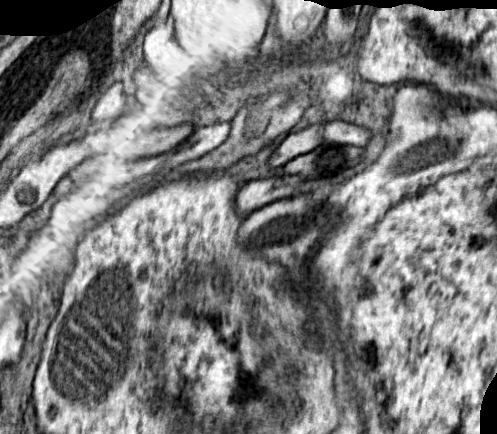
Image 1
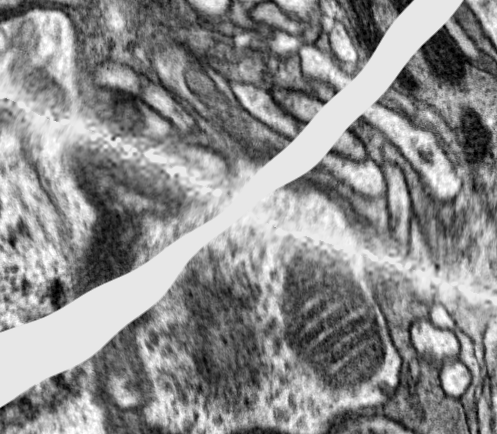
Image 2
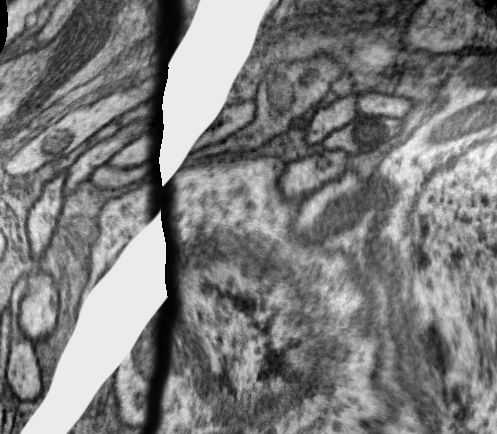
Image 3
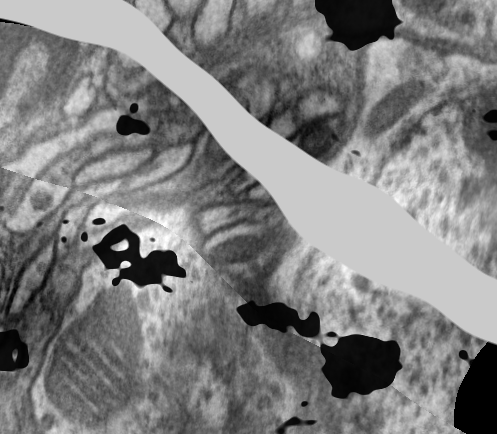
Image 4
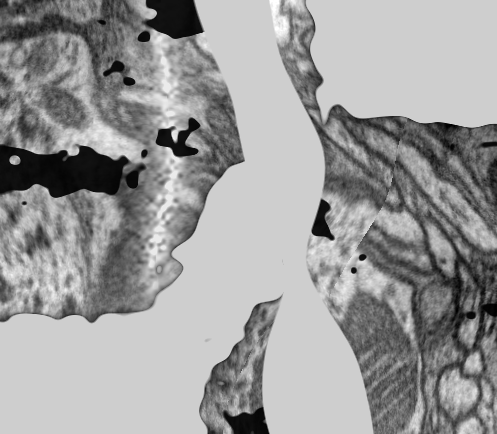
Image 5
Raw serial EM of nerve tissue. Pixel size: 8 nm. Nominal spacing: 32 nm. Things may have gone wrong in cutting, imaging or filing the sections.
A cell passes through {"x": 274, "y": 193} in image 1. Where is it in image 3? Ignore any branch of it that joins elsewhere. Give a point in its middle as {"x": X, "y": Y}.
{"x": 301, "y": 176}

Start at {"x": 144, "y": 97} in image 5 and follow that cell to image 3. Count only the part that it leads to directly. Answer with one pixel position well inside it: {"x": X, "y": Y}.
{"x": 372, "y": 104}

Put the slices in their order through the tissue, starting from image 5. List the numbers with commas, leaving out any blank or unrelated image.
5, 2, 4, 1, 3

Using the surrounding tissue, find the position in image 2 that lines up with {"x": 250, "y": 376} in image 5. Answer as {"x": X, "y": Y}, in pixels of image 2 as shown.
{"x": 279, "y": 314}

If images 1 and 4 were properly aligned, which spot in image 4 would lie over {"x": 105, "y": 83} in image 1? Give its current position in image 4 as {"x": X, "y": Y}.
{"x": 72, "y": 74}

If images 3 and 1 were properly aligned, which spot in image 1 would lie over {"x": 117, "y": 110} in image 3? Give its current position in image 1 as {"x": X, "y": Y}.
{"x": 64, "y": 163}

